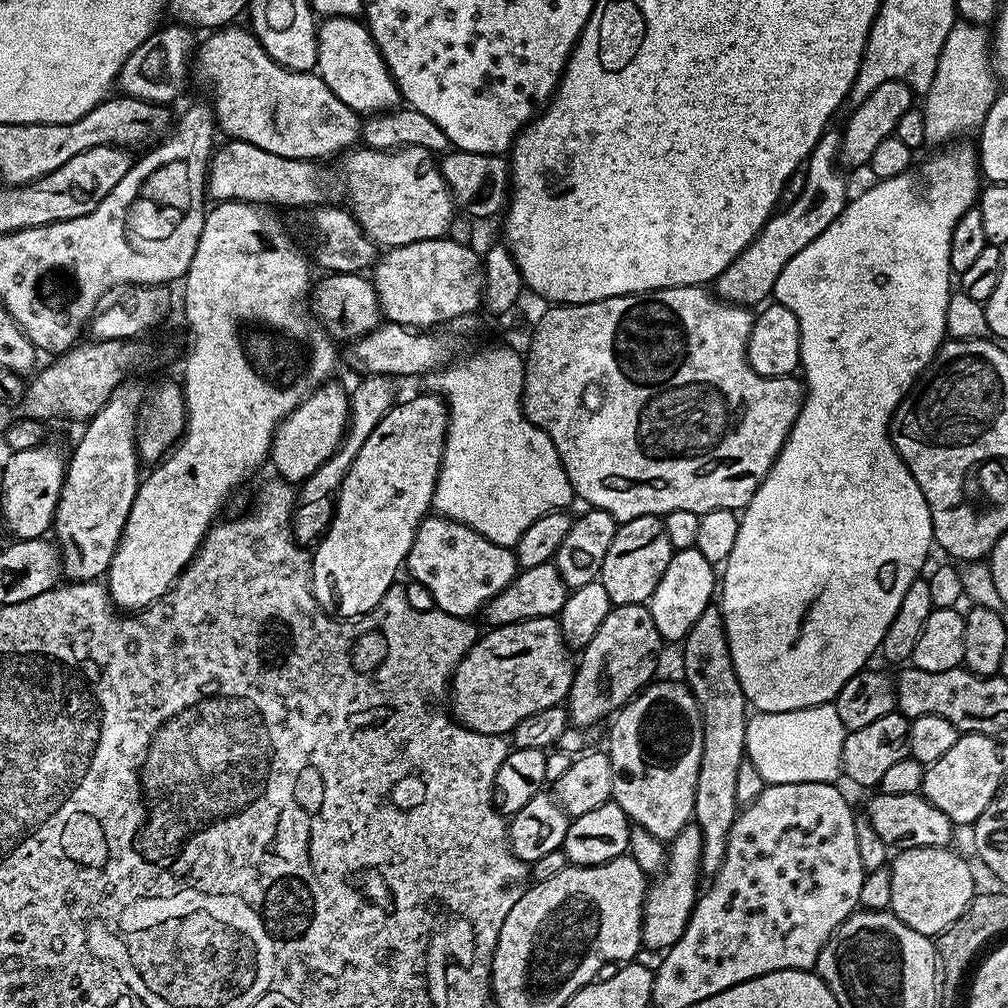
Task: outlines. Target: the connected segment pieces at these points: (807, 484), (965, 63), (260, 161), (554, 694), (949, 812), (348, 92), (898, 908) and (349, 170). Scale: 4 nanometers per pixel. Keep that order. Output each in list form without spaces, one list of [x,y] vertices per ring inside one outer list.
[[[975,147],[960,148],[957,152],[944,152],[948,150],[940,150],[937,156],[932,156],[929,160],[924,160],[918,166],[913,166],[907,172],[898,174],[894,178],[886,178],[885,180],[876,180],[872,185],[865,190],[861,196],[853,195],[848,201],[848,205],[842,210],[842,214],[831,224],[826,230],[822,230],[822,234],[818,234],[818,238],[814,238],[814,242],[810,242],[810,246],[803,248],[798,255],[790,258],[790,262],[786,262],[786,266],[782,270],[782,274],[778,274],[778,282],[774,289],[775,303],[786,306],[798,318],[798,326],[800,327],[800,368],[803,383],[806,385],[806,395],[802,400],[802,407],[800,413],[795,413],[794,419],[791,421],[788,429],[788,437],[782,446],[779,456],[776,457],[774,466],[768,471],[768,477],[762,482],[762,486],[758,488],[754,494],[754,498],[742,510],[740,516],[740,525],[738,526],[738,539],[734,541],[734,550],[730,550],[728,559],[722,568],[722,583],[718,588],[718,608],[724,614],[724,629],[728,635],[728,649],[732,655],[732,665],[736,669],[736,677],[744,691],[745,701],[749,705],[753,704],[753,709],[756,710],[769,710],[772,712],[793,712],[799,708],[813,708],[819,704],[826,704],[835,701],[836,695],[842,690],[842,686],[846,686],[846,682],[850,678],[854,678],[865,667],[864,664],[872,656],[872,651],[879,649],[884,642],[884,635],[890,626],[890,622],[894,618],[894,614],[898,614],[898,606],[902,606],[902,598],[906,594],[906,590],[910,590],[910,586],[921,575],[920,567],[924,564],[924,559],[928,556],[928,551],[934,548],[934,537],[932,535],[932,515],[928,509],[928,500],[922,494],[920,483],[912,477],[912,469],[904,463],[904,458],[901,453],[896,451],[896,445],[893,437],[888,436],[888,423],[892,420],[892,415],[905,403],[904,395],[912,388],[912,383],[916,379],[921,379],[922,373],[933,363],[934,357],[940,351],[940,345],[946,339],[946,310],[948,309],[948,297],[950,289],[948,283],[954,280],[954,273],[950,266],[950,246],[952,245],[952,236],[956,233],[958,222],[972,207],[977,203],[978,197],[982,191],[982,173],[978,163],[978,152]]]
[[[957,19],[956,24],[946,34],[946,42],[940,51],[936,73],[934,74],[927,92],[923,93],[922,111],[924,114],[924,138],[932,140],[936,146],[944,146],[947,140],[960,136],[963,132],[979,129],[983,124],[990,106],[998,95],[997,77],[990,67],[990,36],[984,33],[981,25],[970,20]]]
[[[233,139],[228,144],[213,151],[208,165],[205,191],[212,196],[213,201],[246,201],[255,204],[278,204],[298,208],[300,206],[318,206],[323,203],[322,190],[318,186],[316,178],[316,164],[311,160],[282,158],[281,155],[272,154],[270,151],[262,150],[261,147],[246,143],[245,140]]]
[[[533,616],[530,620],[516,620],[512,624],[502,624],[493,627],[492,632],[488,632],[479,637],[476,645],[465,654],[463,660],[454,670],[454,675],[450,681],[450,697],[452,696],[452,708],[450,712],[459,723],[466,728],[471,728],[473,732],[480,732],[483,736],[503,737],[503,732],[511,733],[518,726],[518,722],[522,722],[522,718],[530,718],[530,714],[538,714],[547,708],[554,708],[563,705],[568,698],[568,691],[572,689],[572,678],[574,675],[574,660],[568,657],[570,651],[569,645],[564,639],[564,635],[560,633],[560,626],[556,616]]]
[[[965,732],[957,735],[954,746],[950,746],[950,750],[946,750],[946,754],[942,754],[942,758],[938,758],[938,762],[925,767],[922,795],[934,806],[938,806],[938,810],[942,810],[942,814],[946,814],[946,818],[950,818],[953,825],[971,826],[975,824],[976,819],[982,814],[982,810],[986,810],[986,806],[990,806],[990,802],[1000,791],[1001,784],[1006,780],[1004,756],[1000,753],[1000,748],[1001,745],[997,741],[991,740],[981,732]]]
[[[330,16],[319,21],[316,30],[315,71],[326,82],[326,86],[330,86],[332,93],[338,98],[342,98],[342,102],[346,102],[346,106],[350,106],[357,114],[365,114],[364,112],[376,114],[381,110],[392,110],[401,103],[400,92],[396,88],[392,76],[388,73],[388,67],[378,46],[368,33],[367,23],[351,16]]]
[[[951,847],[943,848],[902,848],[891,857],[888,873],[890,874],[890,902],[892,911],[910,930],[929,938],[939,937],[972,904],[972,897],[977,895],[976,876],[972,868]]]
[[[420,145],[408,146],[403,150],[385,150],[380,146],[360,147],[353,147],[343,153],[344,184],[348,187],[348,200],[352,203],[350,211],[373,244],[387,250],[419,240],[441,239],[454,222],[454,197],[437,161],[436,164],[432,161],[433,153]]]

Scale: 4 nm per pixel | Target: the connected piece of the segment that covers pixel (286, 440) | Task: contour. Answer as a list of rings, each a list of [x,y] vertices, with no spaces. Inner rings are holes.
[[[336,382],[321,384],[316,391],[311,392],[299,406],[288,413],[280,421],[280,427],[276,429],[270,449],[270,464],[277,468],[279,479],[289,482],[303,482],[309,476],[316,473],[316,468],[322,466],[340,448],[340,443],[344,441],[345,431],[350,423],[350,396],[347,391],[336,385]]]

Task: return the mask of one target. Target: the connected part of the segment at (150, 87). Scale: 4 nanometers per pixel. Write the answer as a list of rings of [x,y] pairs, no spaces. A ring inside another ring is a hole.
[[[187,27],[164,28],[153,31],[146,42],[126,58],[122,70],[117,74],[114,84],[119,95],[129,96],[135,100],[147,100],[157,106],[172,106],[172,103],[184,92],[188,84],[190,57],[194,52],[193,33]],[[161,31],[161,32],[160,32]],[[189,32],[189,33],[188,33]]]

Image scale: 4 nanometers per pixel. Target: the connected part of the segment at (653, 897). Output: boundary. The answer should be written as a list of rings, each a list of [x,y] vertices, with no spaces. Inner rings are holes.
[[[689,826],[683,828],[674,839],[666,852],[666,863],[663,872],[651,881],[647,897],[644,901],[644,925],[642,926],[643,947],[667,950],[682,938],[692,910],[696,907],[698,888],[696,879],[702,876],[700,871],[700,855],[702,854],[702,834],[699,828]]]

